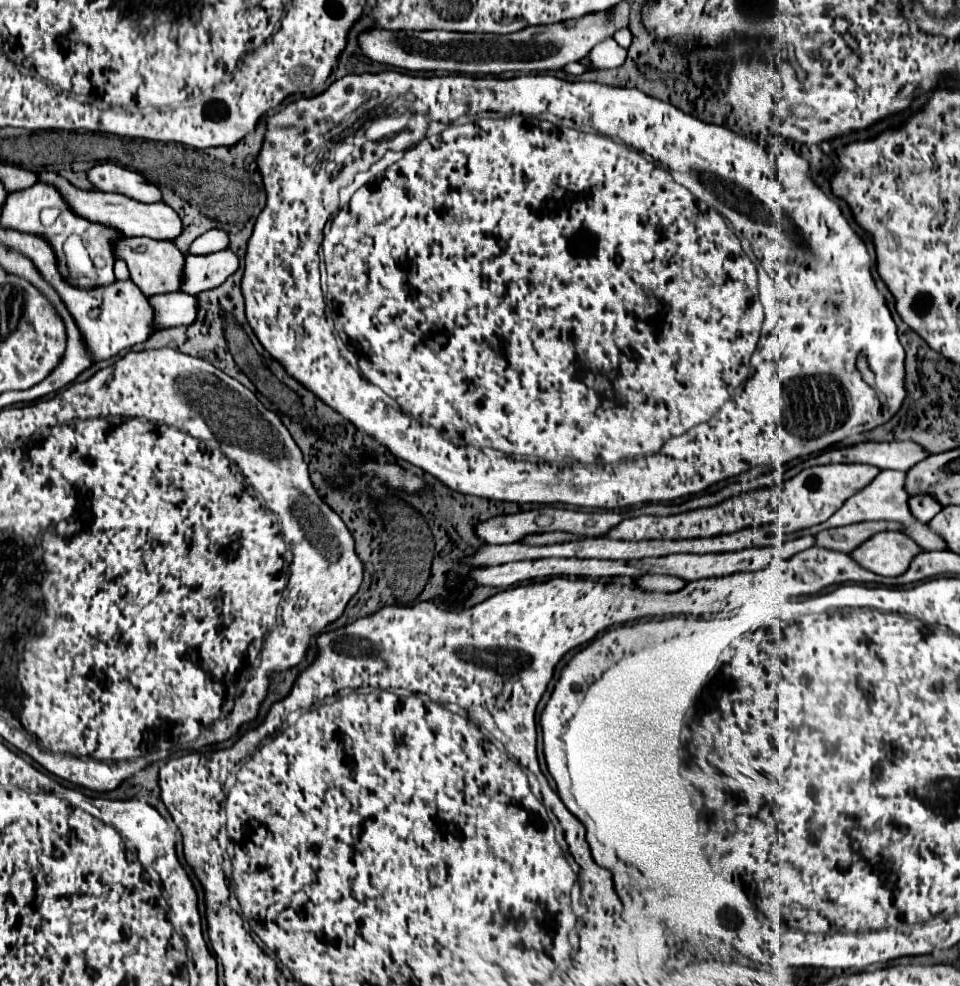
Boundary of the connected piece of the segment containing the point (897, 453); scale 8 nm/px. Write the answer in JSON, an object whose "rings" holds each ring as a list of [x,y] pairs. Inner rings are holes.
{"rings":[[[862,442],[856,446],[848,446],[848,448],[838,448],[838,450],[826,450],[824,454],[810,458],[810,466],[818,466],[818,464],[832,464],[832,462],[860,462],[860,464],[872,464],[878,466],[882,470],[890,468],[890,470],[902,470],[908,472],[914,464],[918,464],[920,460],[928,458],[930,452],[926,448],[922,448],[916,442]]]}

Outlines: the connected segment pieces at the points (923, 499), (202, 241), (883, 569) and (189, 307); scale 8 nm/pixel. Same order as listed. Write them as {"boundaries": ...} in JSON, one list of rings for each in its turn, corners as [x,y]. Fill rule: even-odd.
{"boundaries":[[[[916,494],[910,498],[910,510],[920,522],[928,522],[942,510],[942,504],[930,494]]],[[[212,229],[199,236],[190,246],[189,253],[192,255],[206,255],[226,249],[229,238],[226,231]]],[[[880,532],[866,540],[850,556],[866,570],[880,576],[900,576],[906,572],[914,556],[922,554],[914,540],[902,532]]],[[[186,292],[152,296],[150,304],[158,312],[156,328],[172,328],[172,326],[188,326],[196,320],[198,314],[198,298]]]]}

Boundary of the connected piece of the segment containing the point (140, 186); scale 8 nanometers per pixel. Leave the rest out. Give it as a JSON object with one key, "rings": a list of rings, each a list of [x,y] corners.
{"rings":[[[116,164],[94,166],[88,172],[88,180],[100,192],[126,194],[128,198],[134,198],[138,202],[162,202],[162,192],[158,186],[150,184],[142,174]]]}

